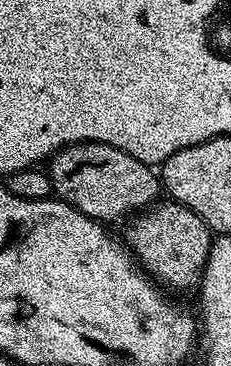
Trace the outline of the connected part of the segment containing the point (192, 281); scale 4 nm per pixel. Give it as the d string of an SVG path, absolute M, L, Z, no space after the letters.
M175 202L157 203L131 217L126 243L141 268L161 285L172 288L196 288L204 276L204 267L212 249L214 233L194 210Z

